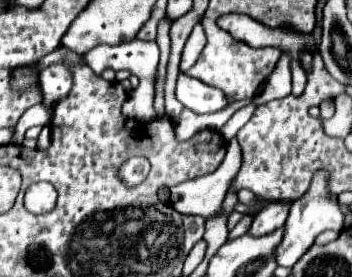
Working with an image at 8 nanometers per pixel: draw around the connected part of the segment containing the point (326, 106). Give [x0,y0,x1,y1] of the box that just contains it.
[310,99,335,119]

